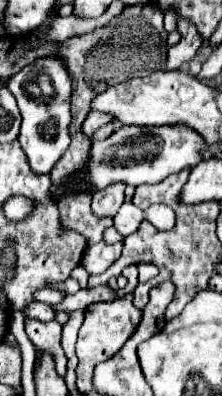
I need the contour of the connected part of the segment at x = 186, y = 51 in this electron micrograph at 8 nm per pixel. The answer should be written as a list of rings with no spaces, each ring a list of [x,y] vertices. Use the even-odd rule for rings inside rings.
[[[180,17],[178,19],[178,31],[182,33],[182,39],[174,47],[168,49],[168,65],[166,65],[166,69],[182,67],[184,63],[188,63],[196,55],[196,51],[202,45],[202,35],[198,33],[196,25],[190,19]]]

